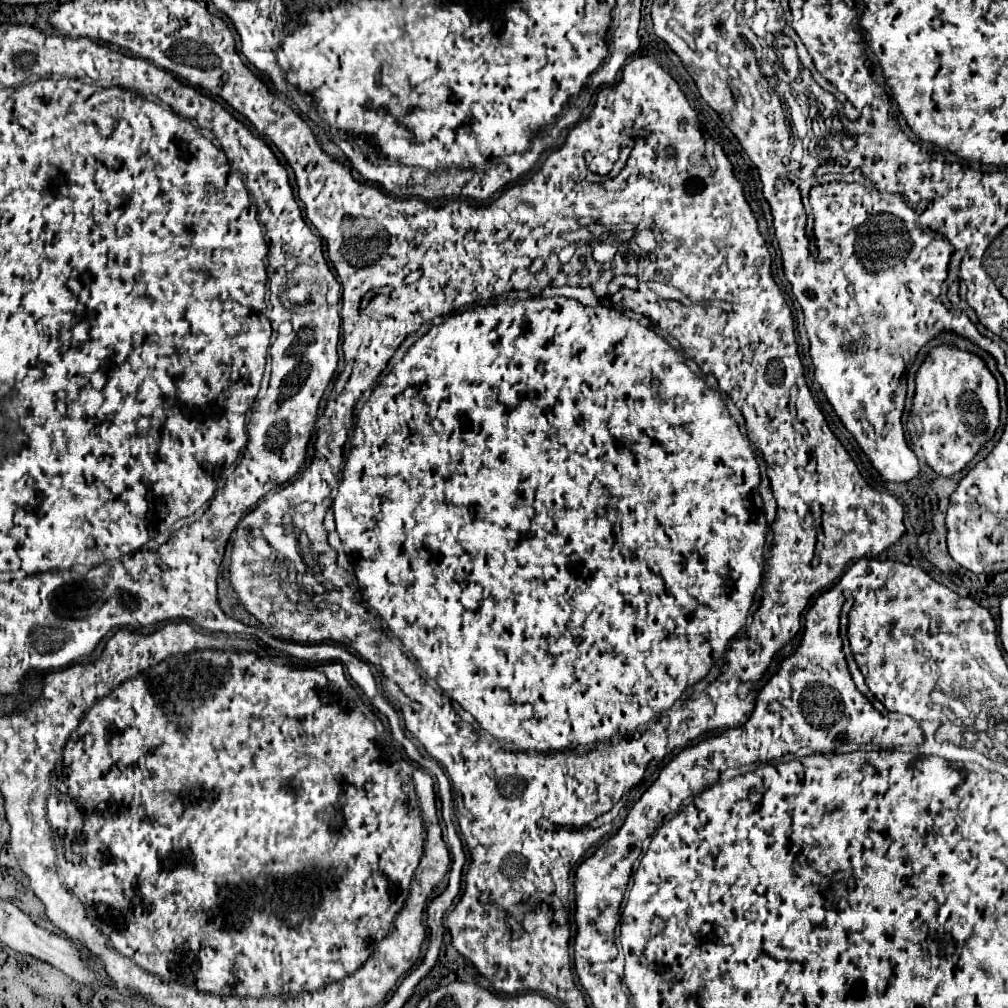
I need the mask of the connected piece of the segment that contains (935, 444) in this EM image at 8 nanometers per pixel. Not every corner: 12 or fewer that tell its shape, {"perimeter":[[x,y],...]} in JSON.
{"perimeter":[[930,351],[908,431],[942,477],[994,437],[1000,399],[986,363]]}

